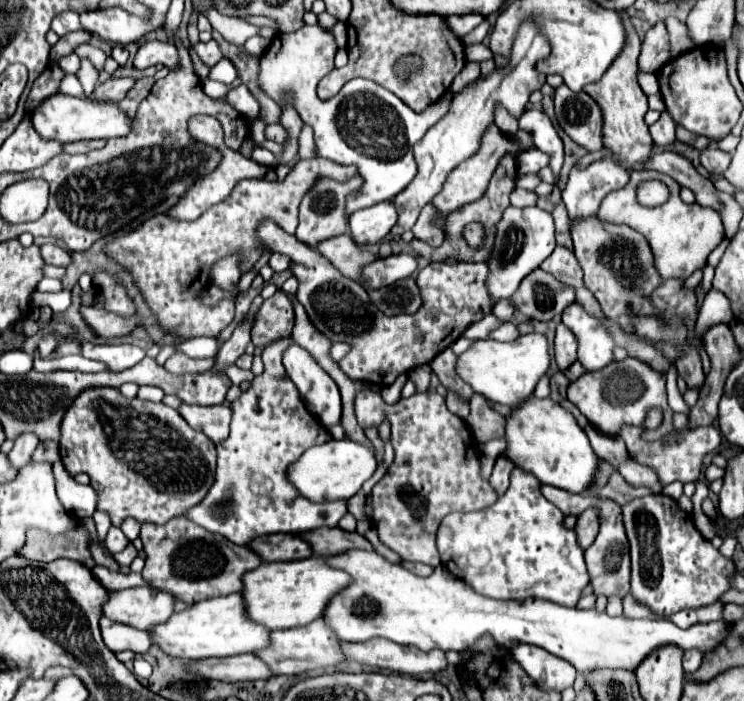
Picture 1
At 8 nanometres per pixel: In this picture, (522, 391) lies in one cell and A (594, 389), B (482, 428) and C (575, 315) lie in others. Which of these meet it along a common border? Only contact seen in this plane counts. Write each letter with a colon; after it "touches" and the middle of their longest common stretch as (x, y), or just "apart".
A: apart
B: touches (483, 396)
C: apart

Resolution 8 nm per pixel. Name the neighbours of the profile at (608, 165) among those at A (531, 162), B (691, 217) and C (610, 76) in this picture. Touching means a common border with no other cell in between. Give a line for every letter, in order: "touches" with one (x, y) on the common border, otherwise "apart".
A: apart
B: touches (611, 192)
C: touches (621, 165)

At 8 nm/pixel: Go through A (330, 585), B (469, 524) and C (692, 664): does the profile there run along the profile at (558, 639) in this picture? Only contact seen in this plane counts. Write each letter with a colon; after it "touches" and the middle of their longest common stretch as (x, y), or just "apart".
A: touches (341, 588)
B: touches (499, 598)
C: touches (694, 649)

